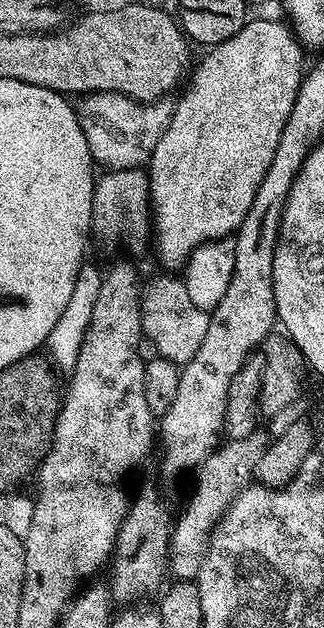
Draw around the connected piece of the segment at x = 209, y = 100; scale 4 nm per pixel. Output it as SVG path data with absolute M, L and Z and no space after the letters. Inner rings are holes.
M249 19L244 28L238 30L238 34L234 38L209 47L205 51L208 53L201 60L199 57L198 63L191 73L190 83L183 89L183 92L185 91L184 97L180 101L178 99L175 101L170 126L166 126L162 138L158 138L158 146L154 146L152 159L146 165L150 206L154 211L155 221L156 218L158 220L160 260L172 267L169 269L179 269L199 244L231 237L246 218L246 210L250 210L250 205L254 202L254 194L258 194L258 186L262 186L262 178L266 178L266 170L270 170L270 162L274 159L274 150L278 150L278 138L282 138L282 126L286 126L286 118L290 118L290 106L294 106L294 98L298 94L300 80L306 71L306 60L304 64L303 52L305 49L295 31L287 23L285 24L280 20Z

